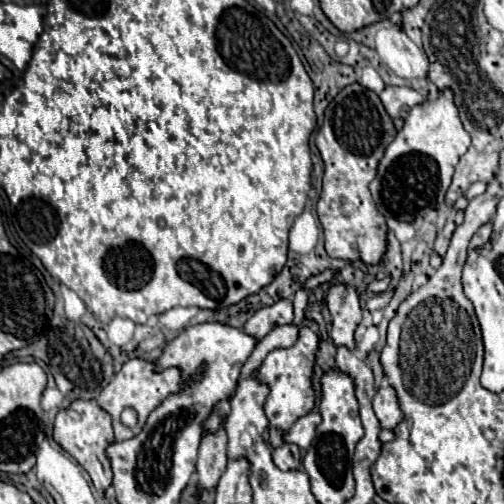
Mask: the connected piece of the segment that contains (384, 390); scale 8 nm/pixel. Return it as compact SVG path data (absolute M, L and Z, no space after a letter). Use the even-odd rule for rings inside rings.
M381 383L373 397L373 409L377 413L377 419L383 429L395 429L397 423L401 423L403 413L397 403L397 395L389 383Z

